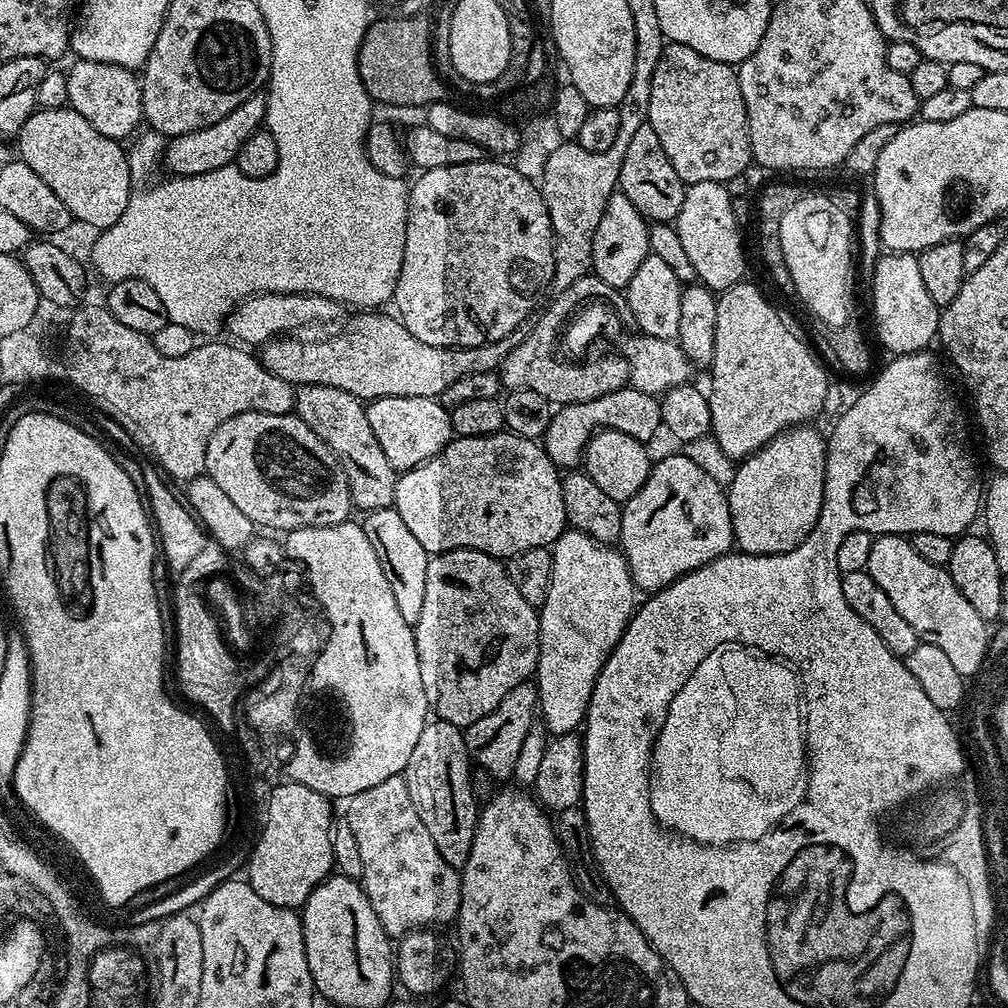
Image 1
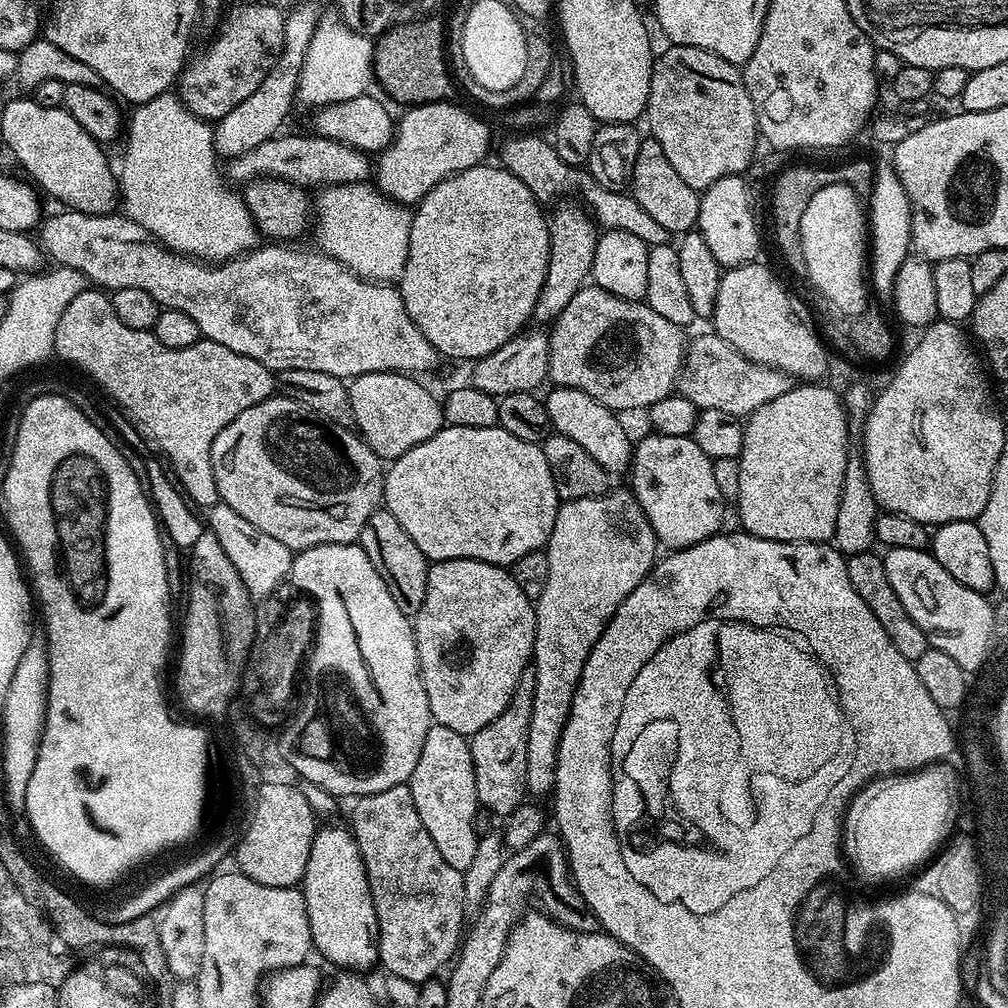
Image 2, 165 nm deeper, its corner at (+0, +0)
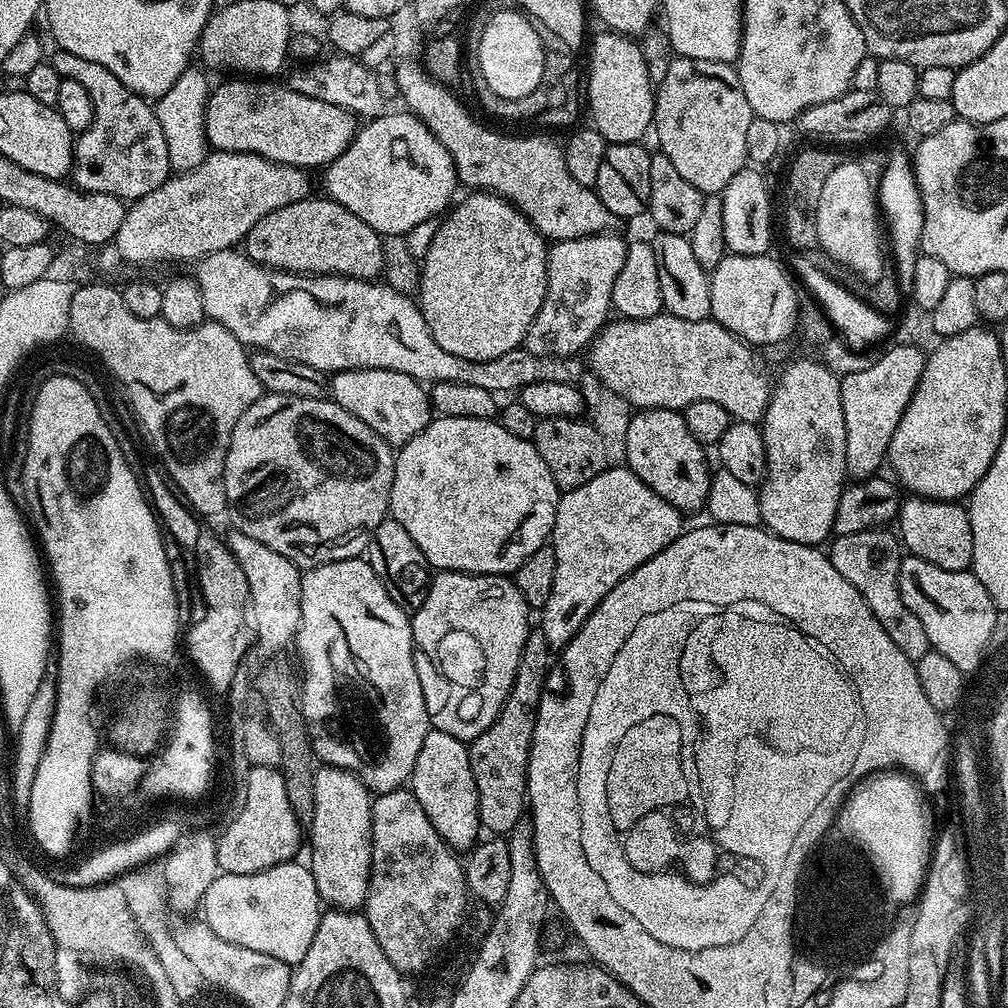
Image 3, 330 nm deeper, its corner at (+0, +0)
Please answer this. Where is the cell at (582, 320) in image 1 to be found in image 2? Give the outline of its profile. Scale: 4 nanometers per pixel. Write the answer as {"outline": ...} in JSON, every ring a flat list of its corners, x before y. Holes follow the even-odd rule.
{"outline":[[595,286,582,287,578,290,578,294,574,294,574,298,570,298,570,302,566,302,566,310,562,310,562,314,558,314,558,318,553,320,550,325,550,331,548,332,548,380,553,385,561,388,582,390,586,394,590,394,598,402,602,402,602,406,612,409,617,414,632,412,635,408,647,410,651,408,654,402,673,395,674,389,677,387,680,379,680,369,684,367,684,354,686,351,686,336,684,340,684,332,685,329,681,325,662,318,662,314,654,314,654,310,650,310,647,302,623,300]]}

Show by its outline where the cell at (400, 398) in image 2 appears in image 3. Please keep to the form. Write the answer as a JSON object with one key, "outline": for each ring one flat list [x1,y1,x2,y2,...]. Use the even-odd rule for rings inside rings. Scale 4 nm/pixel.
{"outline":[[351,368,335,373,330,380,330,396,338,406,342,406,342,410,366,422,374,434,393,446,410,442,410,438,426,430,434,418,429,389,410,374,402,374,398,370]]}

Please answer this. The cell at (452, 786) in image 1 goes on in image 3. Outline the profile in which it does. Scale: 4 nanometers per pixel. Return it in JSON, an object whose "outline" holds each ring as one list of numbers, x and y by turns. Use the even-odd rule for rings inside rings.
{"outline":[[429,730,422,750,418,750,418,762,410,777,410,790,418,798,426,818,438,830,445,844,453,850,468,850,481,835,478,786,474,782,474,770,470,766,468,744,445,732]]}

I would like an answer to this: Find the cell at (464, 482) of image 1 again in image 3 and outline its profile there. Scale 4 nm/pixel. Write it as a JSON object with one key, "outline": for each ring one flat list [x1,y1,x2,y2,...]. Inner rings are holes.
{"outline":[[436,416,410,442,406,442,395,453,396,469,394,482,390,494,390,516,402,526,406,526,406,534,414,538,418,550,428,559,433,569,446,572,474,572,478,576,508,576,514,574,534,554,534,550,545,547,549,543,554,526,554,518,558,510,562,490,554,482,554,474,550,474,550,466,542,462,542,454,538,454,532,440,523,440,510,430,506,430,495,419,483,420,482,418,450,418,449,416]]}

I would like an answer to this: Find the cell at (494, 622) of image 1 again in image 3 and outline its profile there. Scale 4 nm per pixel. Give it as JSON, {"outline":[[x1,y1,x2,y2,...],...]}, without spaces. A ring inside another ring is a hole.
{"outline":[[437,571,431,577,428,593,415,612,411,613,412,638,415,647,457,688,452,696,456,716,436,716,430,720,431,727,454,738,471,742,492,725,502,710,512,689,514,674,518,670,518,658,522,658,522,646,530,631,530,609,526,598,518,590,515,579,508,576,478,576,474,572]]}

